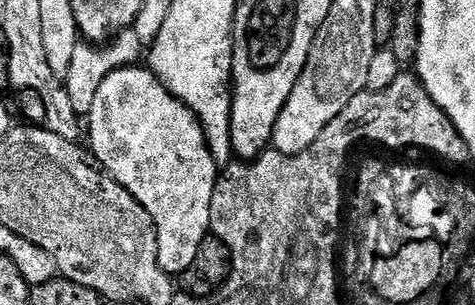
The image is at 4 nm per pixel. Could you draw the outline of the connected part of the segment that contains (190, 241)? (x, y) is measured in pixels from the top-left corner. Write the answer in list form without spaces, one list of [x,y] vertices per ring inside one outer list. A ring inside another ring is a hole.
[[[141,65],[123,67],[113,71],[99,85],[87,116],[87,139],[88,135],[88,146],[94,160],[116,183],[123,185],[123,189],[127,189],[127,193],[131,193],[131,197],[143,205],[143,209],[147,209],[157,230],[159,265],[166,275],[180,276],[191,265],[191,261],[195,261],[199,245],[210,234],[211,197],[215,193],[219,174],[219,164],[209,152],[195,113],[183,101],[176,99],[152,71]]]

